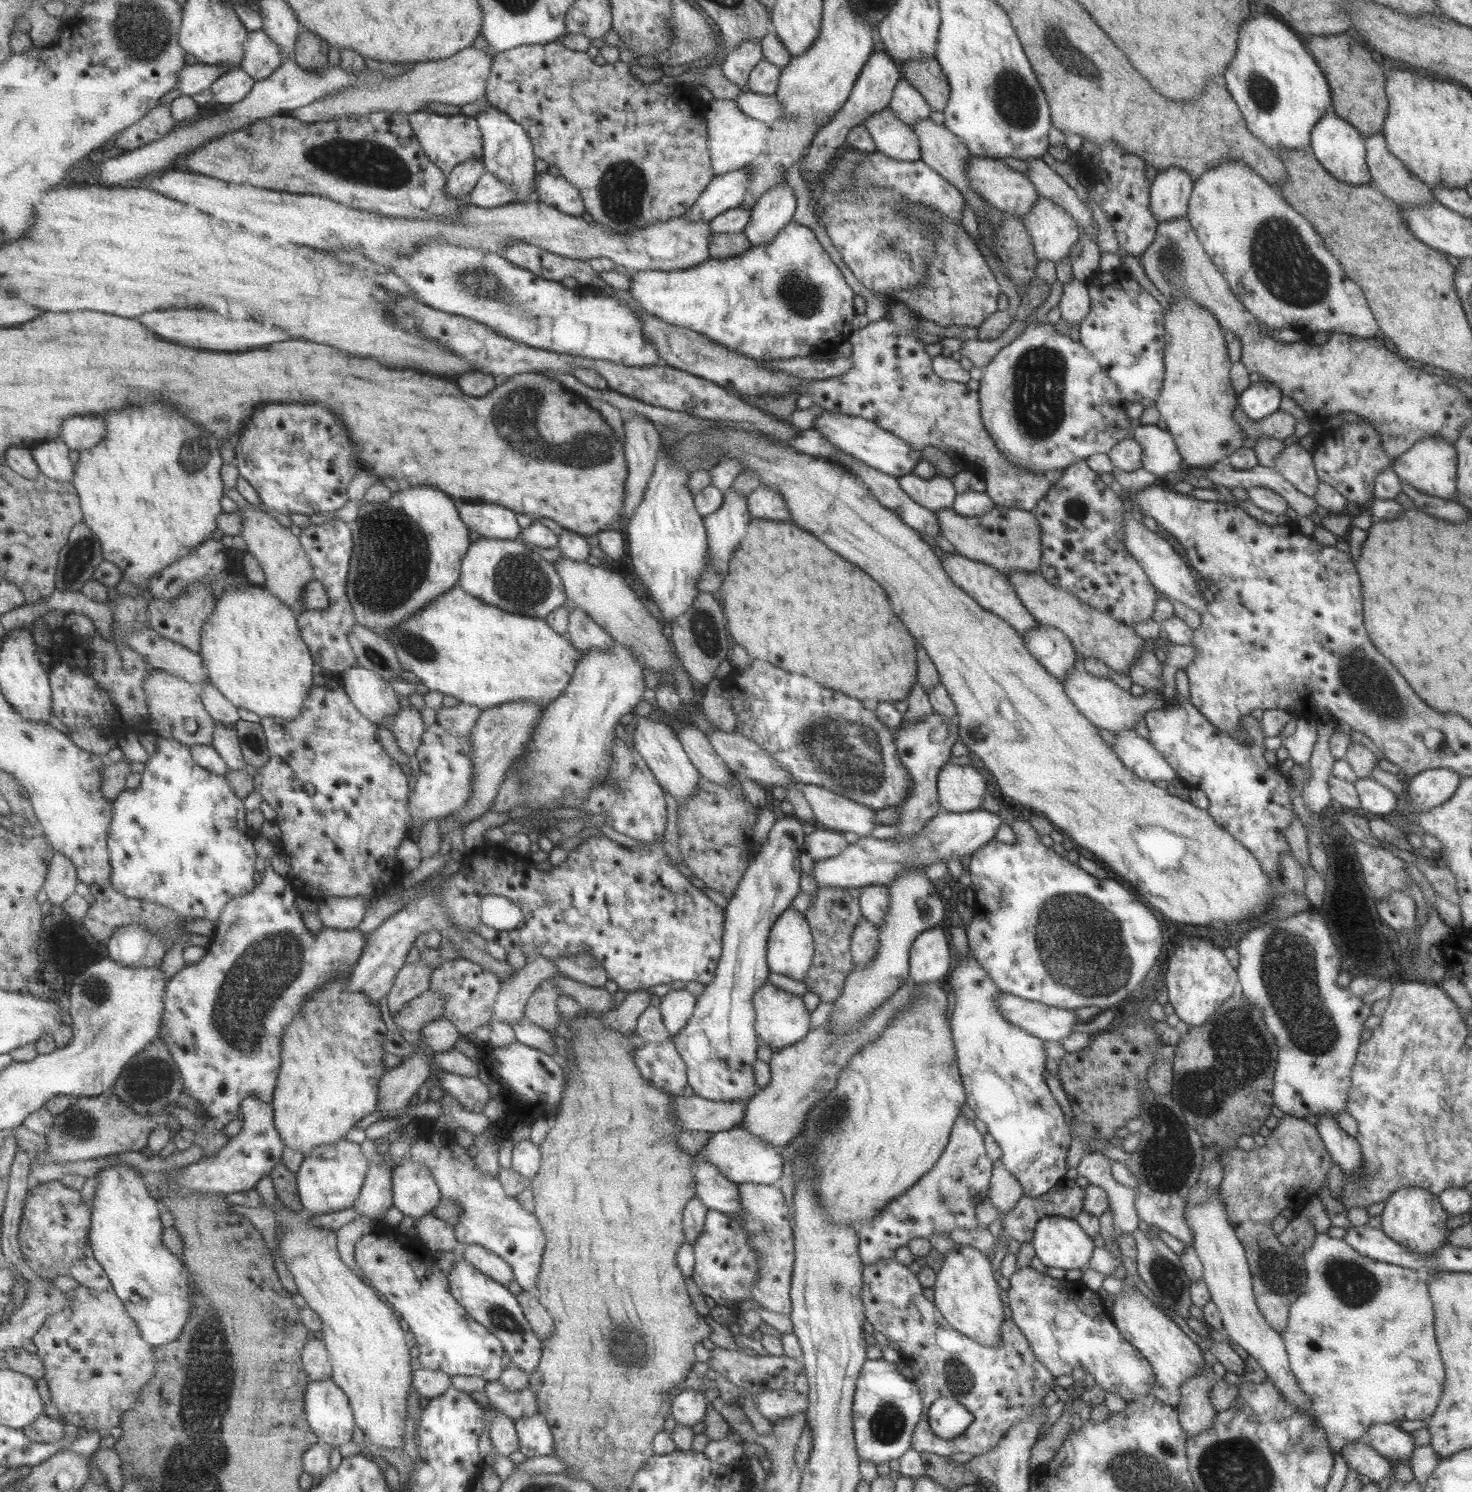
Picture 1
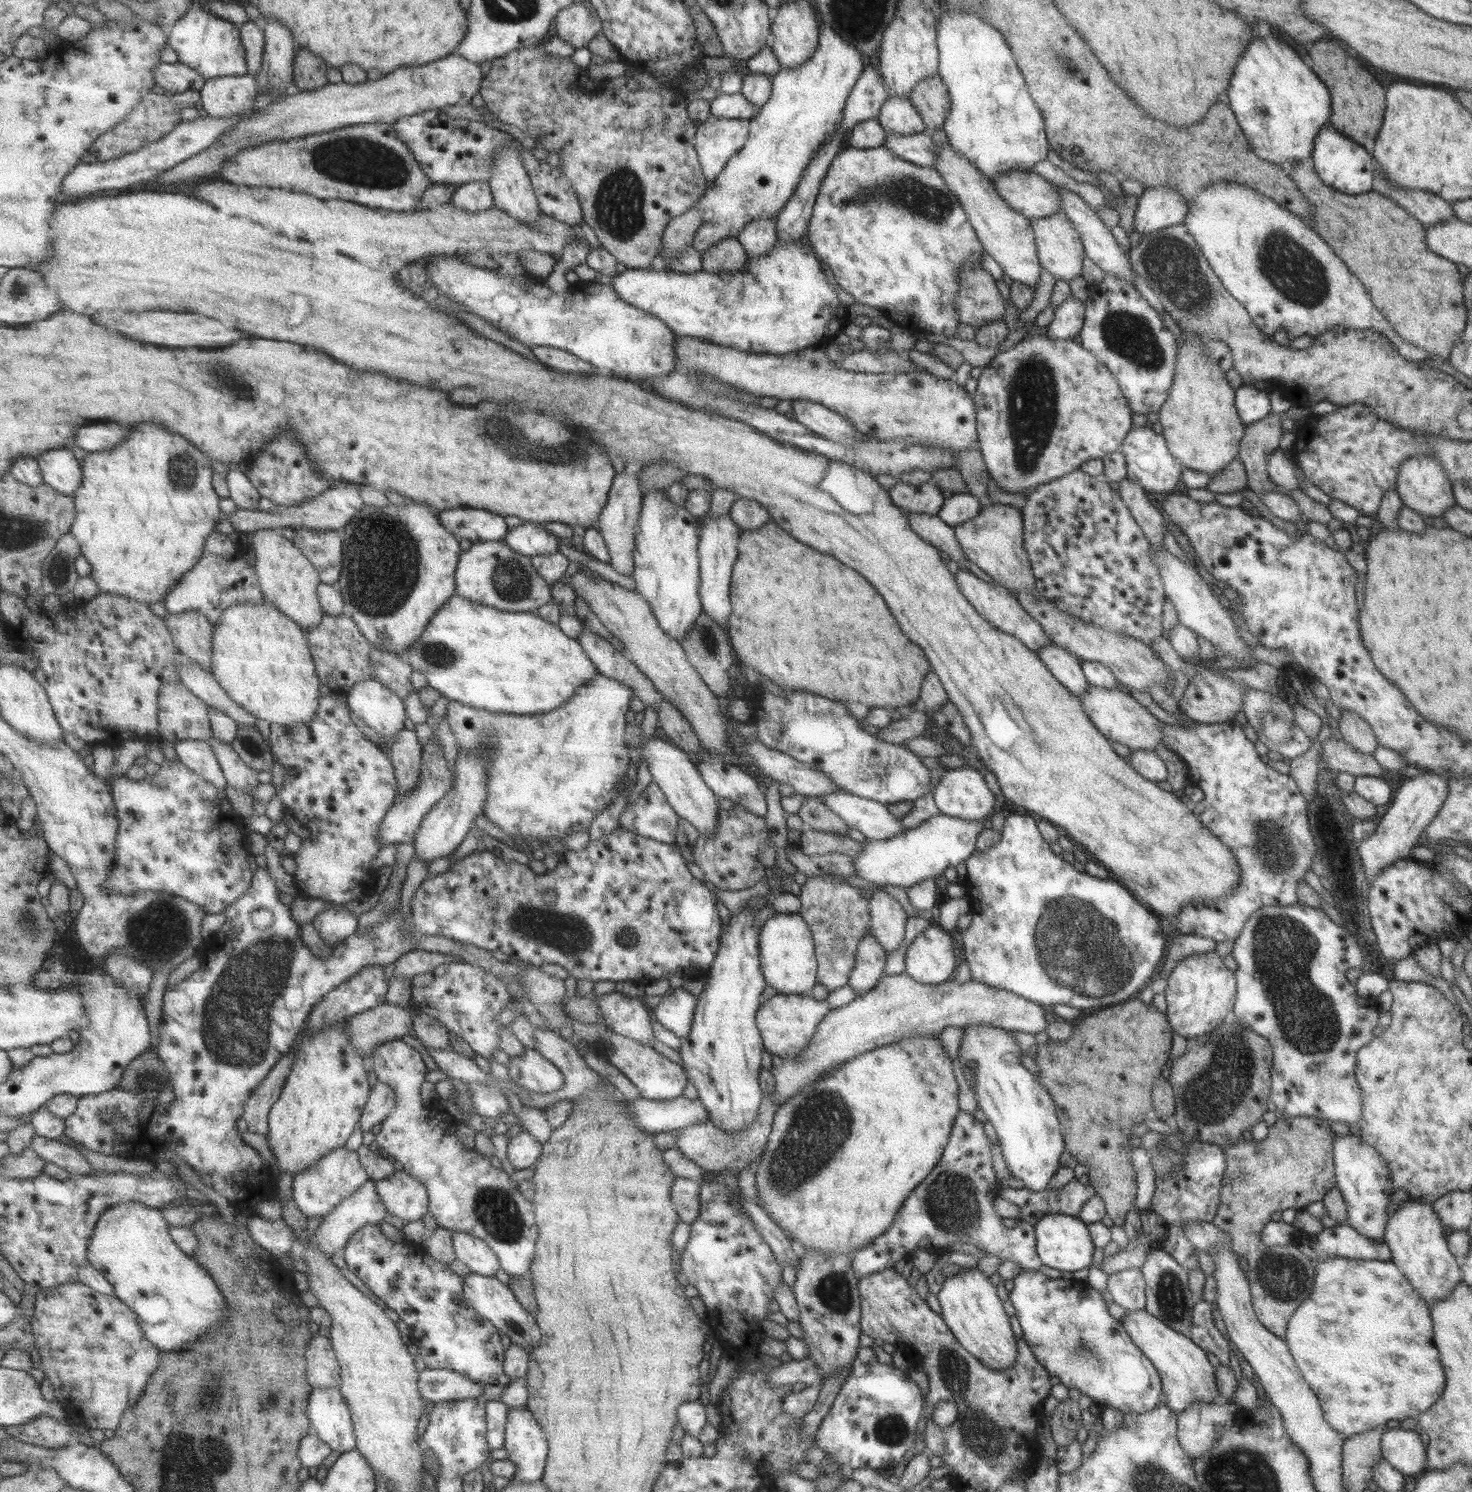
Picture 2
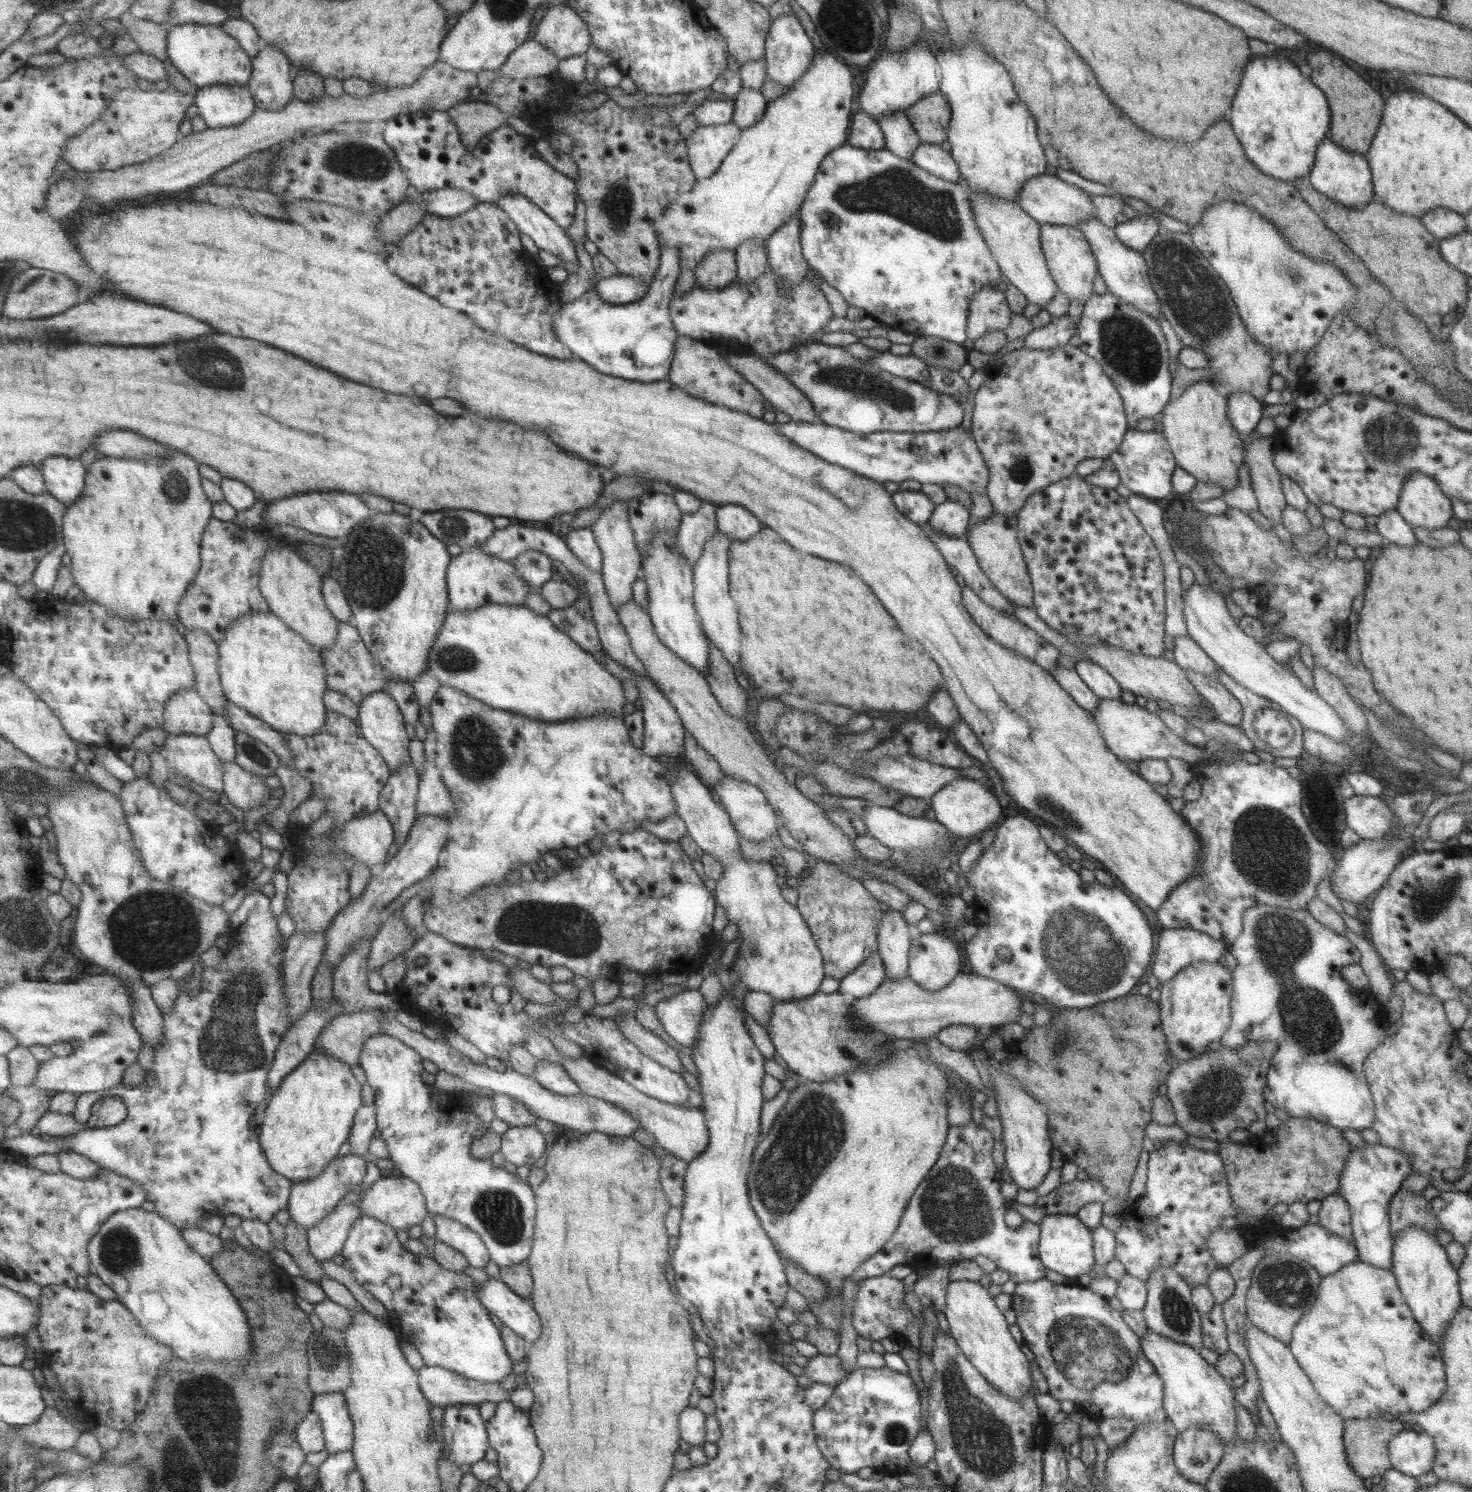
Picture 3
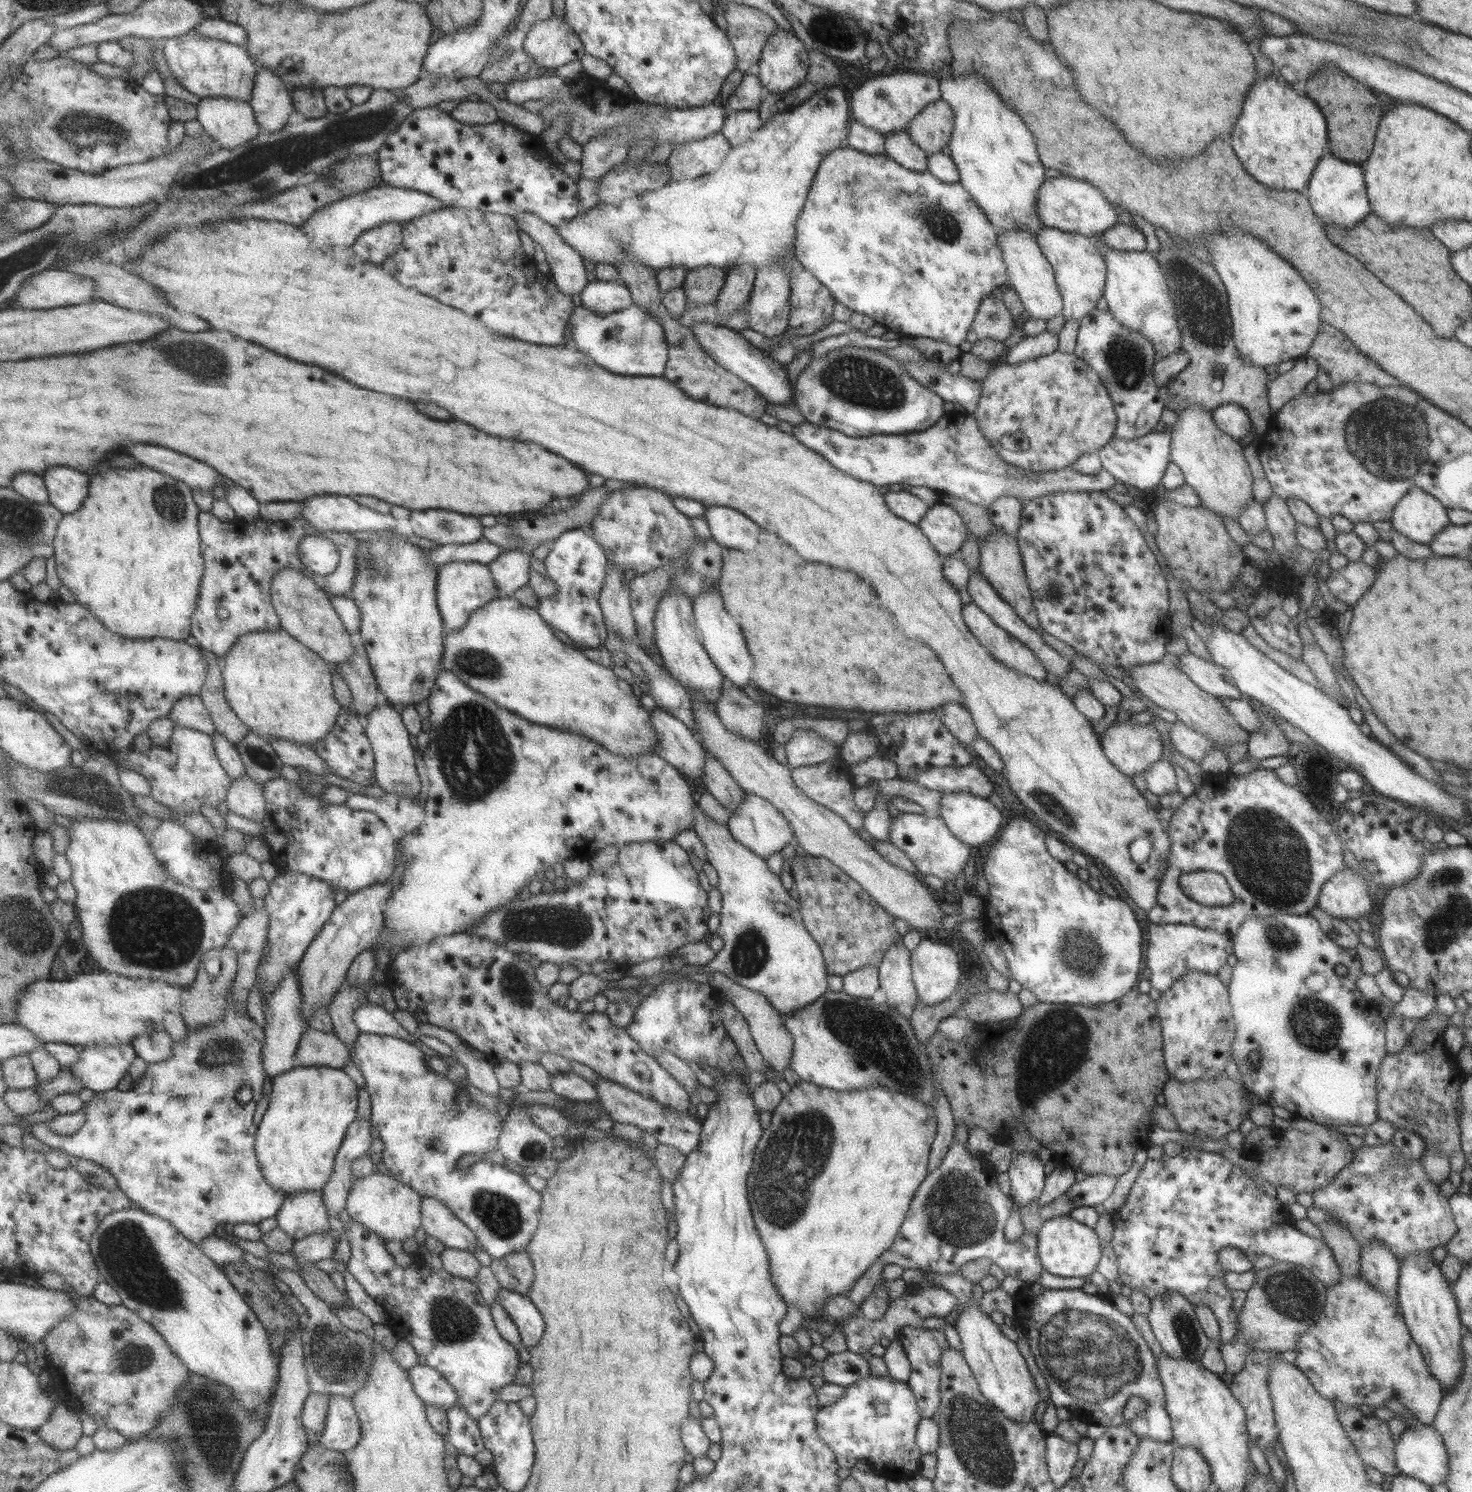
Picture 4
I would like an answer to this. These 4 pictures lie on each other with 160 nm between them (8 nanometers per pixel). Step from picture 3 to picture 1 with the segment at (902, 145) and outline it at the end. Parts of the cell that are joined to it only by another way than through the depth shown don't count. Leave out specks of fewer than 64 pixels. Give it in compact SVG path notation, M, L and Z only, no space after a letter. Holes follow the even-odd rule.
M902 77L895 83L887 106L905 126L913 127L924 118L929 118L931 109L925 99Z

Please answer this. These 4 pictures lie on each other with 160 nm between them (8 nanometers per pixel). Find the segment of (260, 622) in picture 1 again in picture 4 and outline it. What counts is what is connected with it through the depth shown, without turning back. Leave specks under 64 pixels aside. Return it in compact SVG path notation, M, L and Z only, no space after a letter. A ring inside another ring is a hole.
M284 628L275 632L245 634L222 659L222 665L226 698L239 719L250 728L250 732L256 732L267 741L270 741L269 737L273 739L277 736L293 743L311 746L328 738L328 734L336 728L339 715L344 708L333 692L333 666Z

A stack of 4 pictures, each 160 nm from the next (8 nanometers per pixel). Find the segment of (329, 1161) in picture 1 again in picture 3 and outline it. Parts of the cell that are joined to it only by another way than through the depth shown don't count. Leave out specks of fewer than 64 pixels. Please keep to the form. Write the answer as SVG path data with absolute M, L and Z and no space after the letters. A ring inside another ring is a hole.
M349 1153L340 1159L335 1158L321 1177L294 1183L288 1205L290 1220L295 1221L299 1227L303 1227L307 1231L313 1229L313 1226L325 1221L336 1206L343 1202L343 1197L345 1198L347 1194L353 1192L351 1187L361 1185L365 1176L367 1176L367 1160L364 1157Z

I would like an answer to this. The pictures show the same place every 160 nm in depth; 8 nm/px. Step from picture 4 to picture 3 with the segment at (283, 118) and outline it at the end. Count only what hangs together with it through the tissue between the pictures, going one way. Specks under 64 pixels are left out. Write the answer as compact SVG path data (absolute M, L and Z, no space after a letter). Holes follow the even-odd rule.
M266 46L254 59L249 87L256 96L258 108L279 110L296 96L295 71L289 57L274 46Z

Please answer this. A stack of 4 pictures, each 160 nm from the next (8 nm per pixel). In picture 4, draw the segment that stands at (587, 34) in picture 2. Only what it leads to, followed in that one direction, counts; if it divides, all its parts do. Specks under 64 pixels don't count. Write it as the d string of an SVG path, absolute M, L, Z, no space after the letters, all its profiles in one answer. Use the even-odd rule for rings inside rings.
M554 15L547 20L535 22L529 28L522 42L522 49L537 66L542 66L551 71L558 66L567 64L569 61L578 60L584 53L581 41L572 31L572 27L562 17L555 17Z

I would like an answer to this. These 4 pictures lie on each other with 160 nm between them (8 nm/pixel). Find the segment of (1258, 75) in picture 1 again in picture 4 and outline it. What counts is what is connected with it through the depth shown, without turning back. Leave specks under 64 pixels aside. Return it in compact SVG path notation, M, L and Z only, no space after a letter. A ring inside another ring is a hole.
M1272 74L1254 81L1242 108L1229 139L1245 172L1267 188L1303 190L1317 161L1328 150L1325 117L1318 106L1308 96L1297 95L1291 84Z

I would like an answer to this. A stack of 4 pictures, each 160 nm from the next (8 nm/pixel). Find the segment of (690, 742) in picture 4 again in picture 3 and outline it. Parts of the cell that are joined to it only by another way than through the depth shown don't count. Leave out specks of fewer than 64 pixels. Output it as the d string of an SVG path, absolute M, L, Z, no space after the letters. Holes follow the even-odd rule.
M604 651L596 657L601 656L604 660L602 664L619 682L632 681L637 689L637 700L639 700L640 708L643 714L643 747L642 752L647 756L657 757L680 757L683 755L683 741L685 741L683 726L679 720L675 708L670 704L669 700L656 688L656 684L653 683L647 677L641 677L635 674L632 670L625 668L619 662L609 658Z

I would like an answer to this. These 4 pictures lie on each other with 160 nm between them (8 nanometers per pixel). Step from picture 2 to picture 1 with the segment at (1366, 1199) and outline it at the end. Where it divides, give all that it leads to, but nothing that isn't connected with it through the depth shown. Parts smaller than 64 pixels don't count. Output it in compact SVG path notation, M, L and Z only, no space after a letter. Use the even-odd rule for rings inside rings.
M1320 1114L1316 1129L1330 1154L1330 1160L1337 1163L1342 1174L1355 1173L1361 1167L1361 1147L1355 1137L1339 1128L1335 1116Z

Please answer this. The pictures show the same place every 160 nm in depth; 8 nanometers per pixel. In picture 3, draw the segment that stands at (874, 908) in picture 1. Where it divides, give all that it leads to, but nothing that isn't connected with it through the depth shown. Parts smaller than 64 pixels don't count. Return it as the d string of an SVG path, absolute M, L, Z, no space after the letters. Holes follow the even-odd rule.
M888 909L878 924L878 955L885 969L886 978L908 976L908 952L913 939L913 929L908 926L901 912Z

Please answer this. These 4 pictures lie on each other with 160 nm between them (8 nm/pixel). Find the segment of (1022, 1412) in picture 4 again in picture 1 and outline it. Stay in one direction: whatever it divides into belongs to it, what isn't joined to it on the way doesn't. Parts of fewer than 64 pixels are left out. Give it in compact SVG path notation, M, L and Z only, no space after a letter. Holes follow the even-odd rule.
M961 1245L944 1254L932 1289L934 1306L953 1330L981 1346L997 1348L1000 1345L1001 1325L1004 1323L1003 1304L999 1298L1001 1290L993 1279L990 1260L985 1253Z

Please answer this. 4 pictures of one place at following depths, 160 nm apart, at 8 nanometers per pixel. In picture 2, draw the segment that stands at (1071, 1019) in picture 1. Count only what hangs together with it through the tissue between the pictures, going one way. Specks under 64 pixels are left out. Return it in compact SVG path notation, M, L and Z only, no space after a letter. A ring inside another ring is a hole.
M904 972L886 975L880 978L871 990L857 994L845 1006L831 1009L816 1026L807 1048L798 1054L798 1058L789 1060L788 1058L779 1058L777 1055L770 1056L770 1073L773 1075L775 1086L771 1092L767 1092L767 1096L777 1108L786 1098L792 1097L805 1085L808 1086L809 1083L823 1078L825 1074L829 1074L831 1070L859 1054L891 1042L897 1042L906 1036L936 1036L947 1026L961 1029L971 1025L988 1025L1003 1030L1029 1032L1034 1035L1036 1032L1044 1031L1047 1022L1043 1018L1044 1011L1045 1007L1026 998L1021 998L1017 994L1003 989L987 986L982 982L973 981L971 978L963 983L958 983L951 978L933 985L915 982Z

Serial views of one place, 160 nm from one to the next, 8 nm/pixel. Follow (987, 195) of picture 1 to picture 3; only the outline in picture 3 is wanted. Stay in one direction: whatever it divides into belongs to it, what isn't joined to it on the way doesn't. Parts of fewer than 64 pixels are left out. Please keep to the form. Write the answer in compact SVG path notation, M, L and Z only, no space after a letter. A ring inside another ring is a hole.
M1044 173L1032 176L1025 182L1017 197L1017 203L1023 212L1040 226L1069 226L1079 229L1081 222L1094 217L1093 203L1089 200L1089 196L1090 194L1077 186L1064 182L1055 175Z

